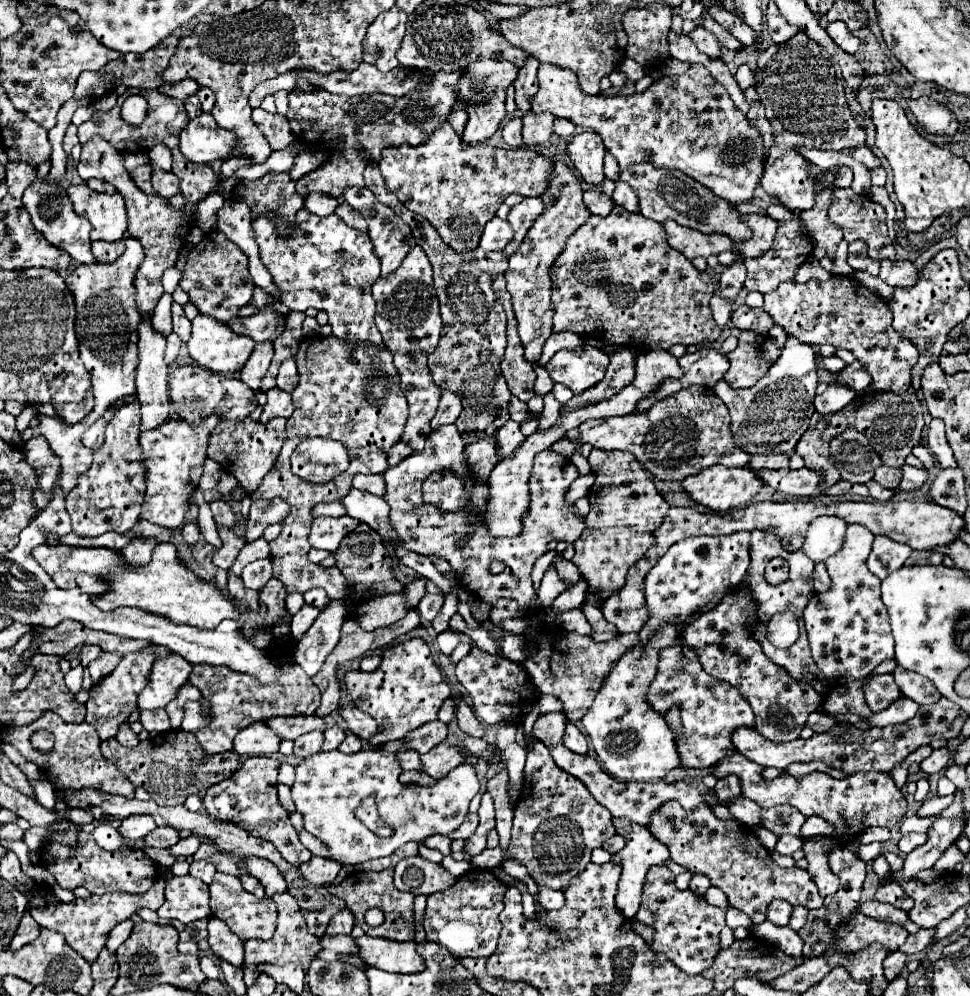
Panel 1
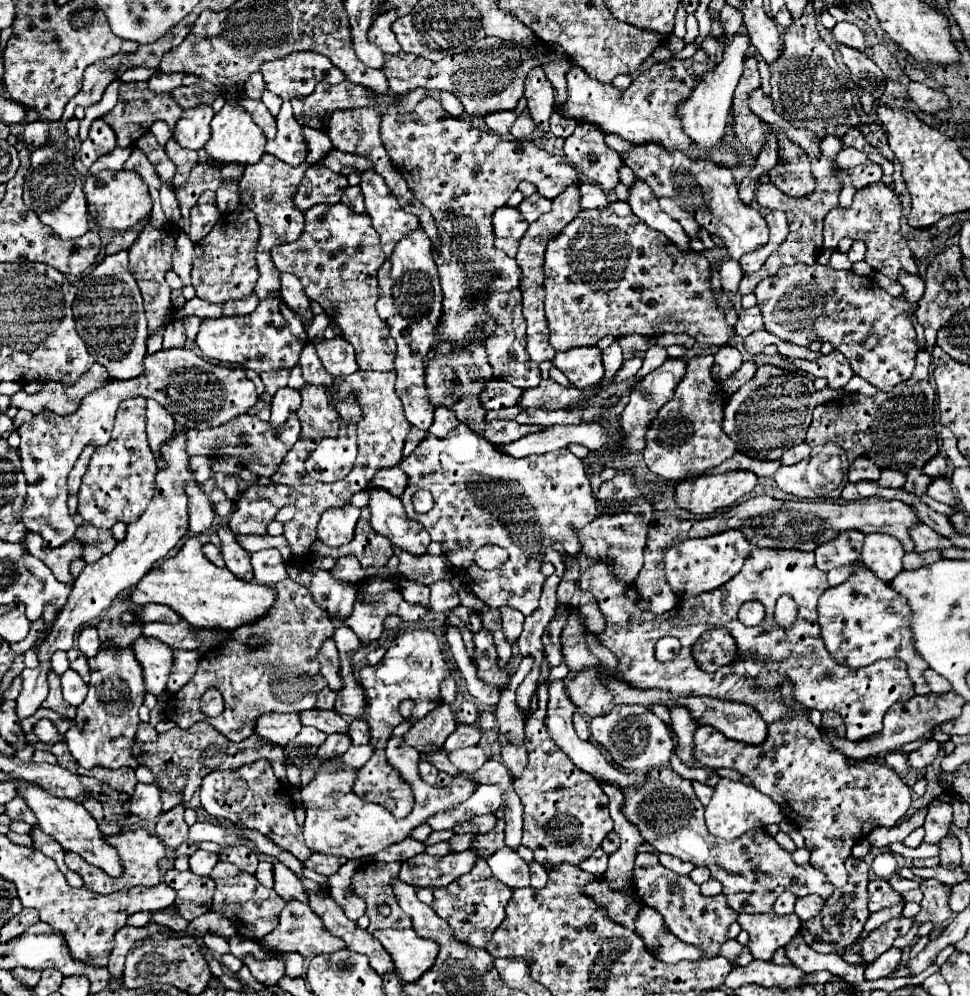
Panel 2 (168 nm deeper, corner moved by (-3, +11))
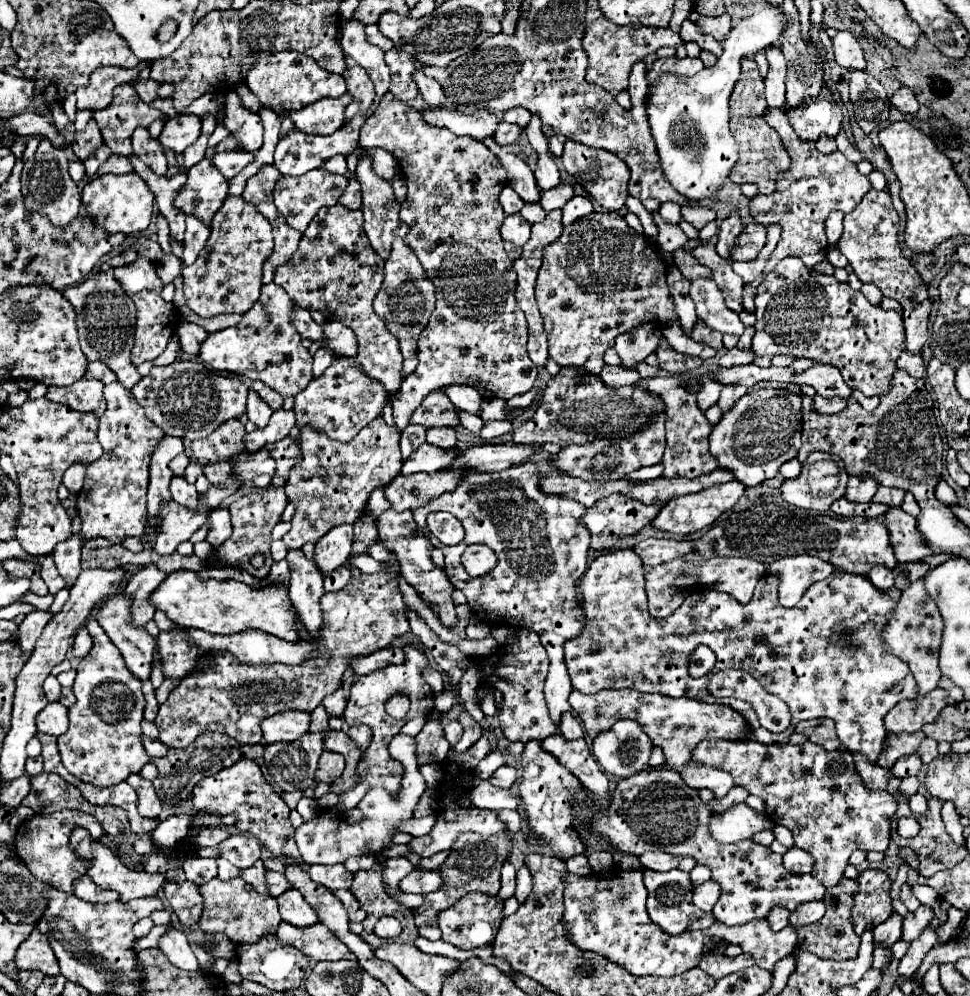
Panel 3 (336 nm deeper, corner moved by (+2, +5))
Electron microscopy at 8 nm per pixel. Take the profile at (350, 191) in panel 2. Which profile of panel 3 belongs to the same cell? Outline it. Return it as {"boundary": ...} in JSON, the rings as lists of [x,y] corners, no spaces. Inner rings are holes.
{"boundary":[[[349,181],[347,189],[339,197],[339,203],[349,207],[349,209],[359,209],[361,207],[361,191],[359,191],[359,183],[357,181]]]}

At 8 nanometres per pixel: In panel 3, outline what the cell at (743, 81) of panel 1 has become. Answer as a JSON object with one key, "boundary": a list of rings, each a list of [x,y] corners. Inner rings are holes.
{"boundary":[[[743,59],[741,61],[741,77],[735,83],[735,89],[731,95],[731,113],[733,113],[731,115],[731,133],[733,133],[735,141],[739,143],[739,159],[733,165],[729,179],[733,183],[757,183],[759,193],[769,195],[775,191],[777,175],[789,171],[791,159],[787,155],[777,131],[761,119],[761,111],[765,111],[765,107],[767,107],[767,103],[765,103],[763,79],[757,71],[757,65],[751,59]]]}

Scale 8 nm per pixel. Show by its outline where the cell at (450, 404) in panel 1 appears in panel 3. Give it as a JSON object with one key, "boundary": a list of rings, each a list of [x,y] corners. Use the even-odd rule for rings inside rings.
{"boundary":[[[431,427],[431,429],[427,429],[427,441],[431,445],[441,447],[441,449],[457,447],[457,437],[455,437],[453,427]]]}

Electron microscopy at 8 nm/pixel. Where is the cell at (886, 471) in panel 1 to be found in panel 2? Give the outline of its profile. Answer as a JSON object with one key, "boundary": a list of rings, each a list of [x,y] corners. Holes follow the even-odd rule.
{"boundary":[[[884,469],[878,479],[878,485],[882,487],[902,487],[904,483],[906,483],[906,475],[896,469]]]}

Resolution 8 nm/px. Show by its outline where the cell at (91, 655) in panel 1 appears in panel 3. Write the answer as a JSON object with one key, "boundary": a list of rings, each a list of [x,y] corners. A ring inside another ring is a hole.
{"boundary":[[[79,627],[77,635],[75,635],[75,643],[73,643],[73,655],[75,657],[83,657],[91,651],[91,645],[93,645],[93,639],[89,635],[89,631],[85,631],[85,627]]]}

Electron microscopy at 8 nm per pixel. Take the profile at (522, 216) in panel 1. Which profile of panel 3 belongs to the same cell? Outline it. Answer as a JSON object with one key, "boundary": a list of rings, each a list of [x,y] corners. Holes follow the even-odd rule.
{"boundary":[[[525,203],[525,207],[523,207],[519,213],[521,213],[521,217],[523,217],[525,221],[529,221],[529,223],[543,221],[545,215],[547,215],[539,203]]]}

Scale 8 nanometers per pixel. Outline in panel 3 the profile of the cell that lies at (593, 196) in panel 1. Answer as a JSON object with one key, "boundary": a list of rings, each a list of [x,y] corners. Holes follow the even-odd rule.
{"boundary":[[[575,195],[575,197],[573,197],[569,203],[565,203],[565,207],[563,207],[563,225],[569,225],[569,223],[573,223],[575,219],[579,219],[579,217],[583,217],[583,215],[589,215],[589,213],[593,213],[591,201],[589,201],[587,197]]]}

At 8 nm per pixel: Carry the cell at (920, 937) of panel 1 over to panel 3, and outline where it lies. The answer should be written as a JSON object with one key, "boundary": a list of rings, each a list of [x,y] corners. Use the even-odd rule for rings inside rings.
{"boundary":[[[877,947],[875,953],[873,953],[873,967],[877,969],[883,969],[887,963],[891,963],[893,955],[891,955],[891,949],[885,949],[885,947]]]}

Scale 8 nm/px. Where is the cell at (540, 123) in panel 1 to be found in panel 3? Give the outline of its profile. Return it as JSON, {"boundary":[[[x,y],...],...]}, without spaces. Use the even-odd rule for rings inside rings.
{"boundary":[[[501,121],[493,139],[499,143],[499,145],[509,145],[509,143],[515,143],[519,139],[519,135],[523,133],[523,129],[519,125],[511,125],[511,123],[505,123]]]}

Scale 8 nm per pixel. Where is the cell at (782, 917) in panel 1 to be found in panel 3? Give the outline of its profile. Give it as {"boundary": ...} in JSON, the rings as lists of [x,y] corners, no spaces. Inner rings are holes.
{"boundary":[[[777,905],[777,907],[773,907],[769,911],[767,921],[769,921],[769,925],[771,925],[773,931],[779,931],[779,929],[783,929],[783,927],[789,925],[789,911],[783,905]]]}

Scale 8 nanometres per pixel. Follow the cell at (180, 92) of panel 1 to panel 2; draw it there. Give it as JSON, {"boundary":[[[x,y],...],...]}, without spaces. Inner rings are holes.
{"boundary":[[[156,71],[150,79],[148,79],[148,87],[152,93],[170,93],[172,89],[180,87],[182,85],[182,79],[184,79],[184,73],[162,73],[162,71]]]}

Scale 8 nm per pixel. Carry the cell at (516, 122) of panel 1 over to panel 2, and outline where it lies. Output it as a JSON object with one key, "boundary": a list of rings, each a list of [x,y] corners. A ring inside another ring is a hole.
{"boundary":[[[496,111],[496,113],[486,115],[486,117],[484,117],[484,123],[486,123],[494,133],[508,135],[514,119],[516,119],[516,113],[514,113],[514,111]]]}

